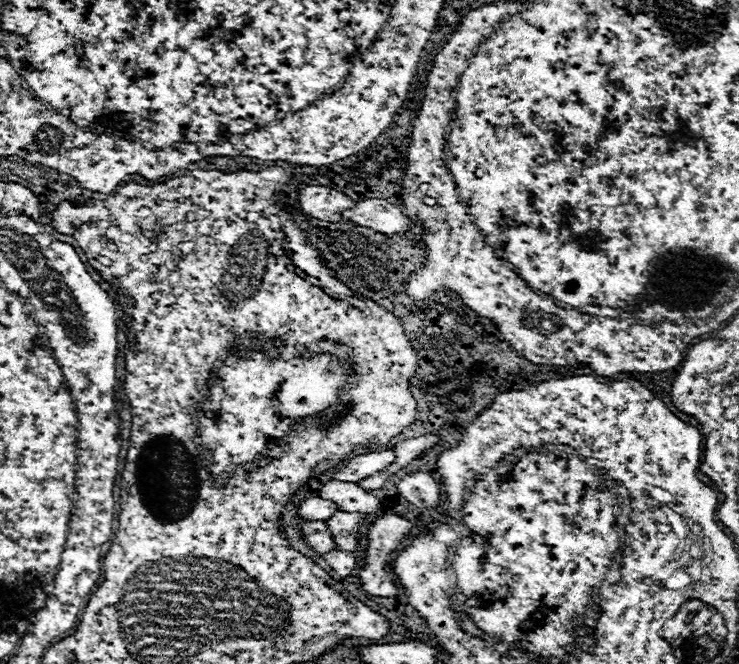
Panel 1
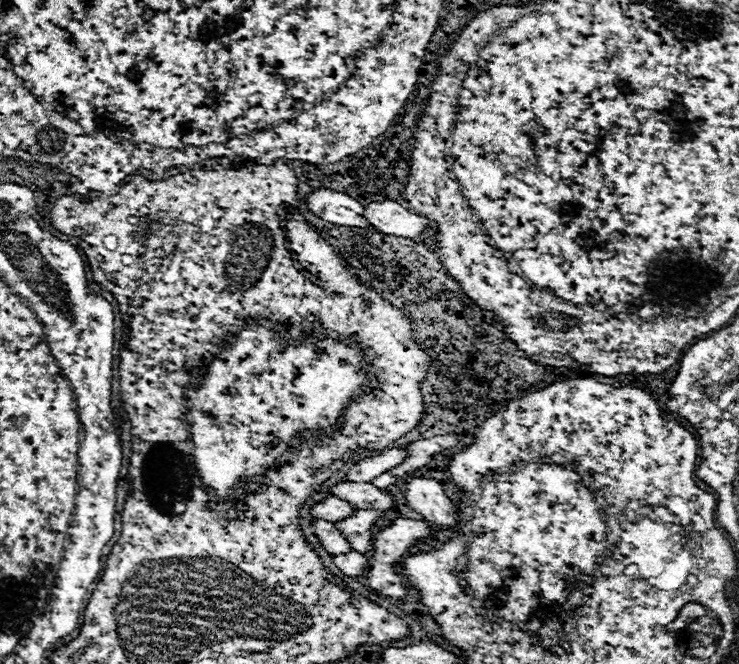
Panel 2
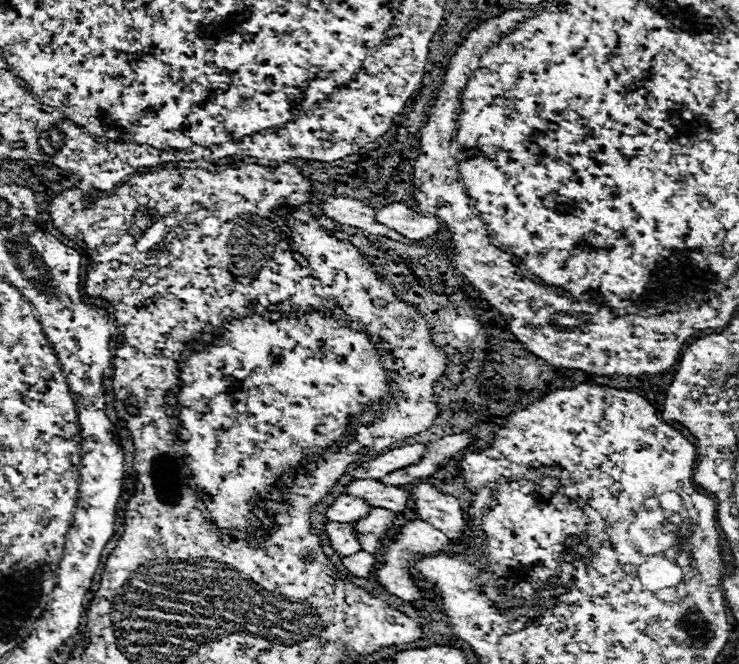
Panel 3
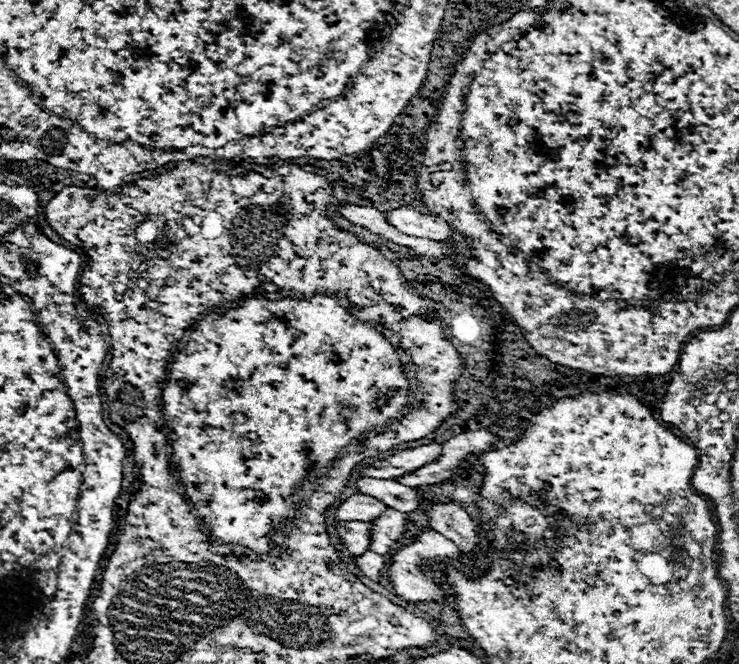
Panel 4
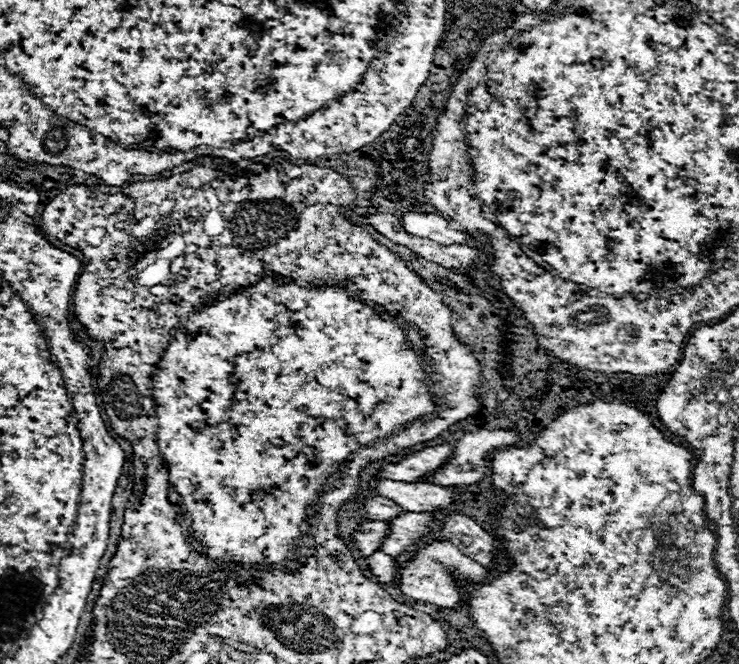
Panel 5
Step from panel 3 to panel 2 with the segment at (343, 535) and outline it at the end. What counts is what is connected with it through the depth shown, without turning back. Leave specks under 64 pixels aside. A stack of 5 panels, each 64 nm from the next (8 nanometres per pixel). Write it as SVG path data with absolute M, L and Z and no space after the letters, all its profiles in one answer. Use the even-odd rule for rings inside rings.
M314 520L310 524L312 534L318 538L318 542L322 544L322 548L328 554L344 554L350 550L350 544L346 544L346 538L334 528L334 522L326 522L326 520Z

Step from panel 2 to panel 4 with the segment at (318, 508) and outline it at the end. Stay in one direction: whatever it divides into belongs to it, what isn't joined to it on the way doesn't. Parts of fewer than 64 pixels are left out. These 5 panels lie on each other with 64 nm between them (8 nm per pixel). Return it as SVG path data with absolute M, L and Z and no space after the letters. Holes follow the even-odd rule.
M352 494L348 496L334 512L334 516L338 520L360 520L360 522L370 522L374 520L374 516L380 516L384 512L384 504L378 504L378 500L370 500L370 496L358 496Z

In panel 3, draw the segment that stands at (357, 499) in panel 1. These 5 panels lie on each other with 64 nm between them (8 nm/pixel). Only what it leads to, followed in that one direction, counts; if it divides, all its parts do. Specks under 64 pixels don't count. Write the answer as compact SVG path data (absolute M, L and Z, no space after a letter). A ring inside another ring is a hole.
M352 480L344 488L344 494L362 498L374 508L386 508L392 512L400 512L402 508L406 508L410 500L408 492L398 486L384 486L380 482L368 482L368 480Z

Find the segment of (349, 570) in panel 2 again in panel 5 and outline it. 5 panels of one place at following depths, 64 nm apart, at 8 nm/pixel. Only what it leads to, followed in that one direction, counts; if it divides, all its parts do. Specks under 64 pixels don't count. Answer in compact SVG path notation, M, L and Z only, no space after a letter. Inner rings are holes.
M374 552L370 556L366 556L366 566L372 572L372 576L376 578L376 582L380 584L388 584L396 580L396 558L382 554L382 552Z

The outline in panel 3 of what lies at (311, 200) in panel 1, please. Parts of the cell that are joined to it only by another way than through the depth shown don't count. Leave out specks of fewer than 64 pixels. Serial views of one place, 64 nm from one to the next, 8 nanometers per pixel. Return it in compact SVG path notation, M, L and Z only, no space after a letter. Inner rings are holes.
M324 196L324 200L320 202L320 208L322 208L324 216L332 218L338 224L356 226L356 228L362 228L370 234L388 236L392 240L406 240L406 238L390 232L388 228L382 228L382 224L376 224L374 208L362 204L360 200L342 198L342 196Z

